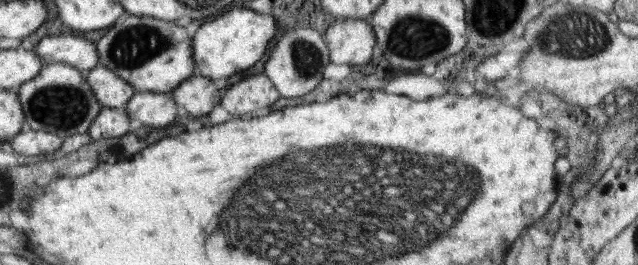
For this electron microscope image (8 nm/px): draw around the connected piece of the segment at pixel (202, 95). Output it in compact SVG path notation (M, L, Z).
M198 74L192 75L172 91L175 102L197 118L205 117L216 105L220 104L222 91L219 91L214 80Z

